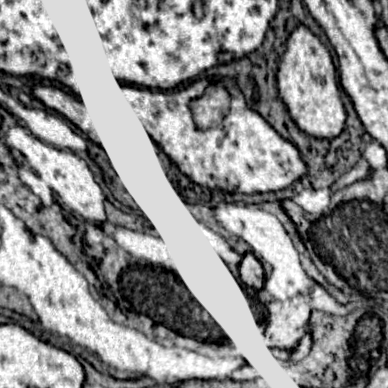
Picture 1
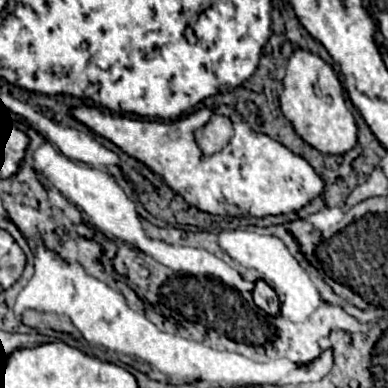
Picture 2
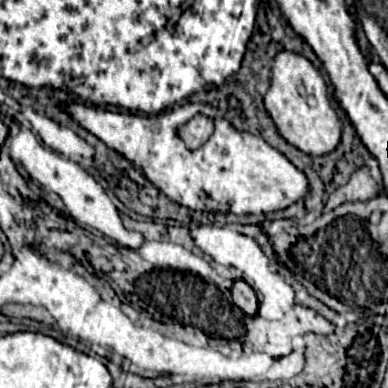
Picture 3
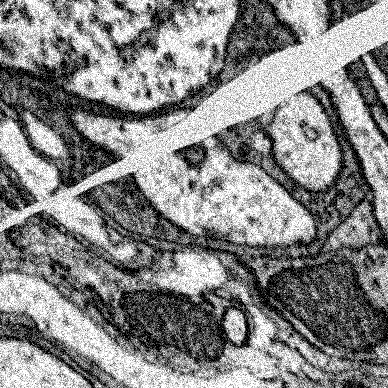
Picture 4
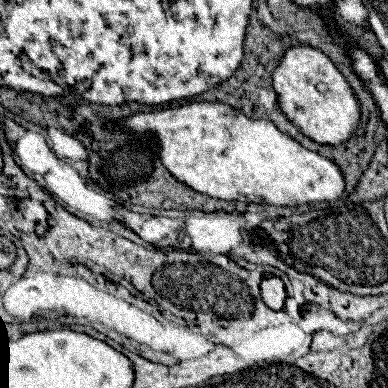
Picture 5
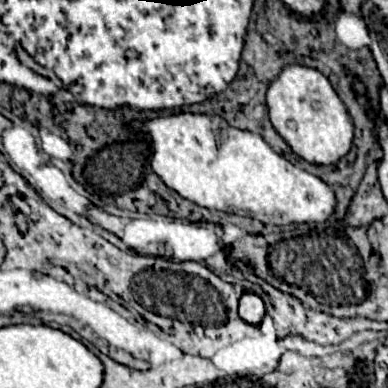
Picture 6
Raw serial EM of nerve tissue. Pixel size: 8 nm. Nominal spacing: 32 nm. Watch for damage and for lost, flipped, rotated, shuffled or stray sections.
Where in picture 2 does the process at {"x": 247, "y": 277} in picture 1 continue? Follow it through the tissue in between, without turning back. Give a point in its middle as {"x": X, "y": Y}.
{"x": 266, "y": 298}

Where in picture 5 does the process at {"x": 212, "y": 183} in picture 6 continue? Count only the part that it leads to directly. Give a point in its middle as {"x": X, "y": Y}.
{"x": 219, "y": 152}

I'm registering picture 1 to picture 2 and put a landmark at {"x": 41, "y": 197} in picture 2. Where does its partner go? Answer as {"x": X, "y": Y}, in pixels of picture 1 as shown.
{"x": 10, "y": 172}

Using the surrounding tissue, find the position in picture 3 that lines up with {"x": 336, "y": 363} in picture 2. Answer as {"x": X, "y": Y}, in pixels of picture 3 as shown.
{"x": 311, "y": 362}

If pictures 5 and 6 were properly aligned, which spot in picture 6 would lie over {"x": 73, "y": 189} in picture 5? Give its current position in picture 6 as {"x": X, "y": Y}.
{"x": 59, "y": 187}

